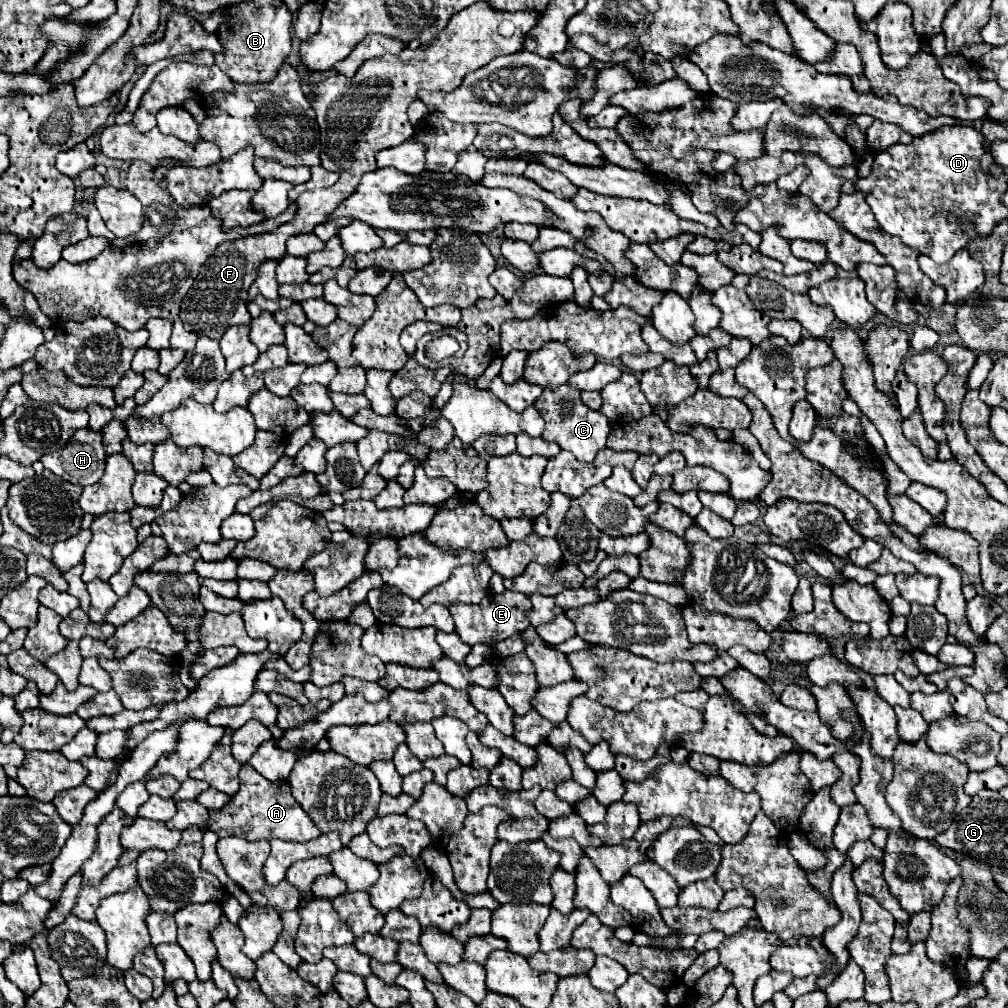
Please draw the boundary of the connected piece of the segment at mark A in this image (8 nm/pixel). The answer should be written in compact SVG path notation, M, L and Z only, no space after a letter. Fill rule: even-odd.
M246 764L240 770L238 794L234 798L230 798L230 802L224 808L210 812L206 830L216 832L220 838L224 838L224 836L240 836L246 840L280 838L280 840L294 840L294 842L308 842L322 834L316 828L316 824L310 822L308 814L304 814L302 806L294 800L288 782L284 782L284 780L268 782L266 778L262 778L256 770L252 770Z

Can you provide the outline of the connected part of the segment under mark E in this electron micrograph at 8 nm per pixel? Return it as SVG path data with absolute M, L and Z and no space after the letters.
M504 590L502 594L492 594L488 592L484 596L484 602L480 604L456 604L452 608L448 608L454 622L456 622L456 632L460 634L460 638L464 638L466 644L474 646L474 644L486 644L486 646L494 646L500 640L510 638L512 634L526 630L530 626L528 618L526 618L526 610L530 610L530 602L528 596L520 594L520 592L512 592L512 590Z

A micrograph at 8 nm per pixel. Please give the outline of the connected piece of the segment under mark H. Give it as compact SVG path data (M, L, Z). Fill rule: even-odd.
M90 428L78 430L64 448L44 454L42 464L50 472L72 484L96 484L102 478L106 464L100 432L94 432Z

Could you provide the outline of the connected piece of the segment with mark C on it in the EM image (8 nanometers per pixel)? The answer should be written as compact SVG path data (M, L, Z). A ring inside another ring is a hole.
M560 384L560 386L546 386L542 396L536 400L536 408L542 414L546 428L542 438L556 442L562 450L572 452L578 460L582 462L594 462L594 456L606 448L606 438L610 434L610 422L608 418L604 418L604 414L596 412L596 410L588 410L588 406L584 406L584 402L580 402L580 388L576 386L568 386L568 384ZM560 400L576 400L570 404L570 412L568 412L568 404L560 402Z

